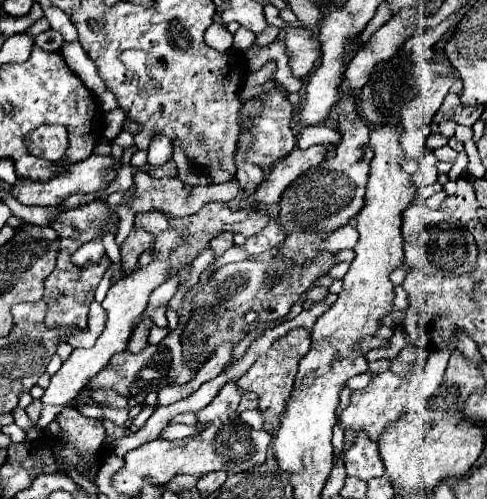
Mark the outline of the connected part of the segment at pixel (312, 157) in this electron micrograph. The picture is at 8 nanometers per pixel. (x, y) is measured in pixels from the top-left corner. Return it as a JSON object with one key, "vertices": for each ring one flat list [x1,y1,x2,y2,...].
{"vertices":[[313,145,305,151,293,149,287,157,283,157,279,163,275,163,271,173,263,181,263,185,257,189,253,201,261,201,263,205,277,203,281,199,281,193,285,191,285,187,289,183,293,183,307,169,317,167,333,151,333,147,335,145]]}

